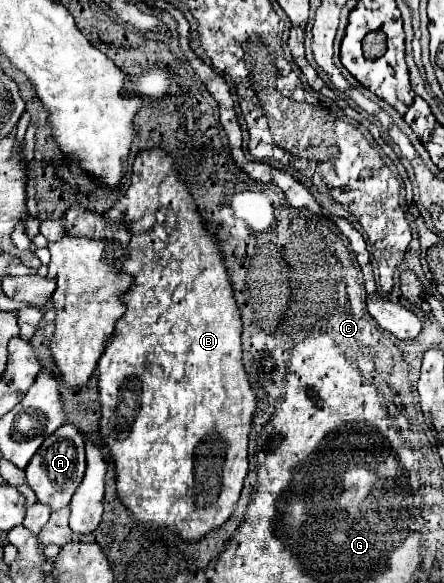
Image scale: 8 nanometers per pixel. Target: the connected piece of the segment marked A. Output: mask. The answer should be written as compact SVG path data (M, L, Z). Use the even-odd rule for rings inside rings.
M64 424L42 442L42 446L38 448L38 452L34 454L34 458L30 460L30 464L26 466L24 472L26 472L28 484L36 492L36 498L42 504L48 504L52 510L58 510L58 508L64 508L70 504L74 490L82 482L84 470L86 470L84 436L80 434L80 430L76 426Z

